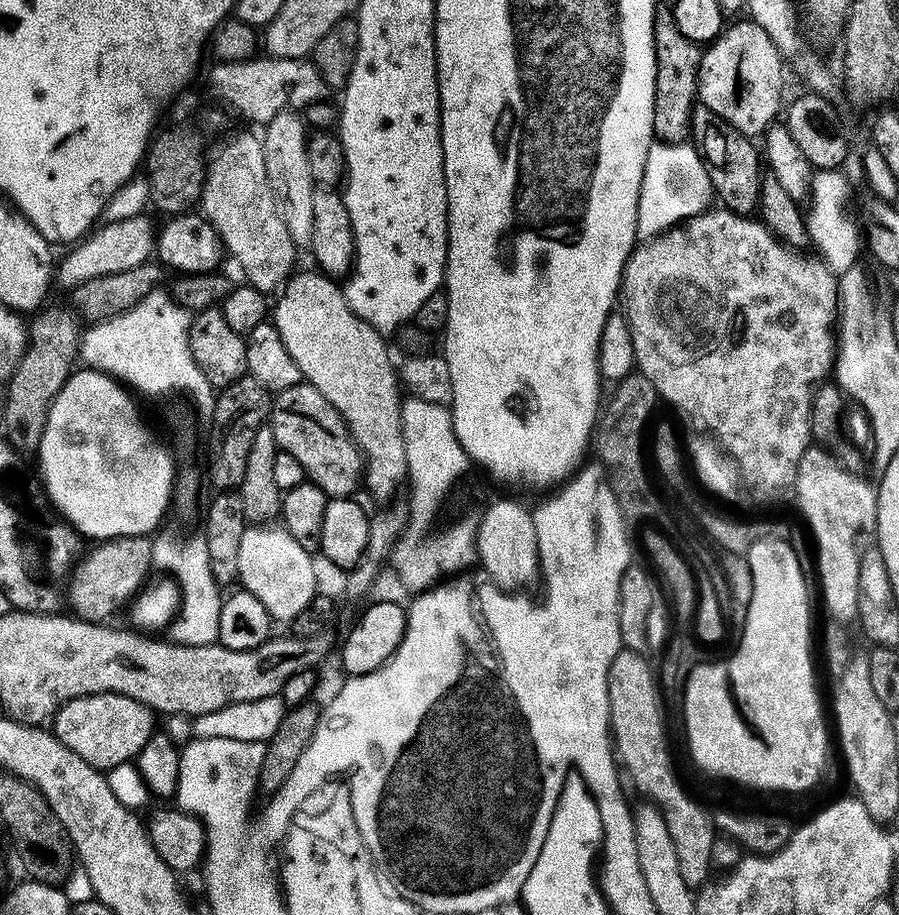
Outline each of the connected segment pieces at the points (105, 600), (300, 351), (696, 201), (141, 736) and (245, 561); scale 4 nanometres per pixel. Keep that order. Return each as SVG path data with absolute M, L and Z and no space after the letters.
M118 536L115 540L101 541L88 554L81 557L73 567L70 581L66 590L66 598L70 600L69 608L77 619L90 621L92 623L103 623L124 602L129 603L132 597L140 590L147 579L147 572L152 568L152 538L147 536Z
M319 270L311 271L297 271L288 277L271 305L270 320L290 350L290 358L298 362L301 377L342 414L364 457L363 487L368 487L374 499L386 502L395 494L396 483L405 479L408 467L402 442L398 372L388 361L385 337L350 310L341 285Z
M653 143L648 151L644 177L638 198L638 218L636 234L641 241L667 232L691 216L709 211L714 204L712 183L702 166L700 156L691 143L665 144Z
M103 692L66 701L50 720L50 731L62 746L74 750L90 766L109 770L120 763L135 761L137 754L154 735L154 713L142 702L122 694Z
M248 526L242 534L242 546L238 546L238 580L244 590L262 602L273 621L290 622L317 595L312 560L313 553L302 550L283 526Z

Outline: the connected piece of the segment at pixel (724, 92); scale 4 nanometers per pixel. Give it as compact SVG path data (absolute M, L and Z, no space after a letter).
M750 18L740 19L744 20L729 23L703 49L697 74L698 100L742 134L760 138L781 115L786 64L762 26Z

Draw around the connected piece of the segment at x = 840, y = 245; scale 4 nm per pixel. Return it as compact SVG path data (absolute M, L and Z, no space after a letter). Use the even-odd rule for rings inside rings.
M839 169L818 170L811 175L809 204L806 219L809 241L813 249L837 276L856 264L856 254L860 247L857 225L848 218L844 202L850 192L848 182ZM856 227L856 228L855 228Z

